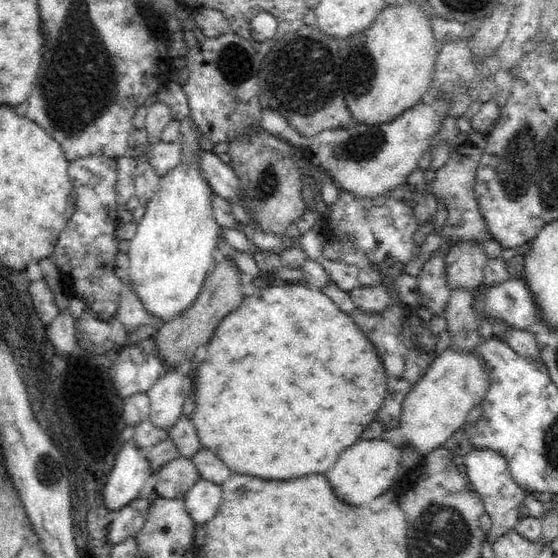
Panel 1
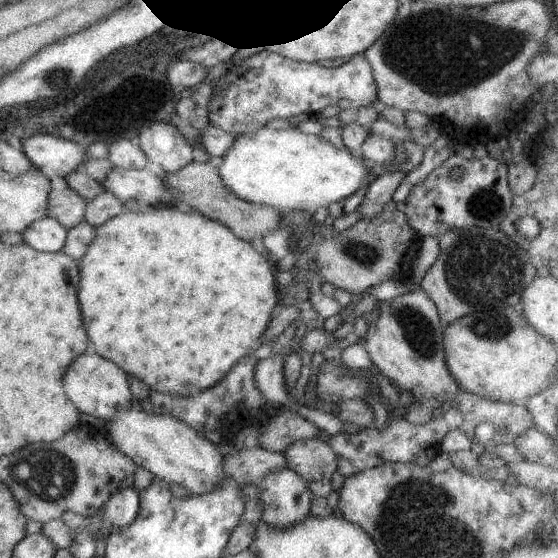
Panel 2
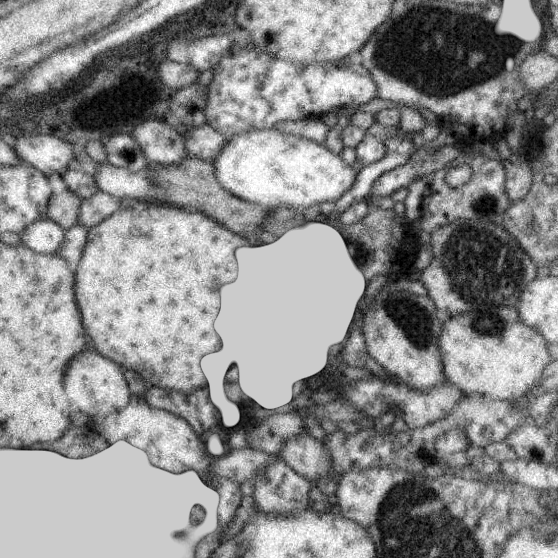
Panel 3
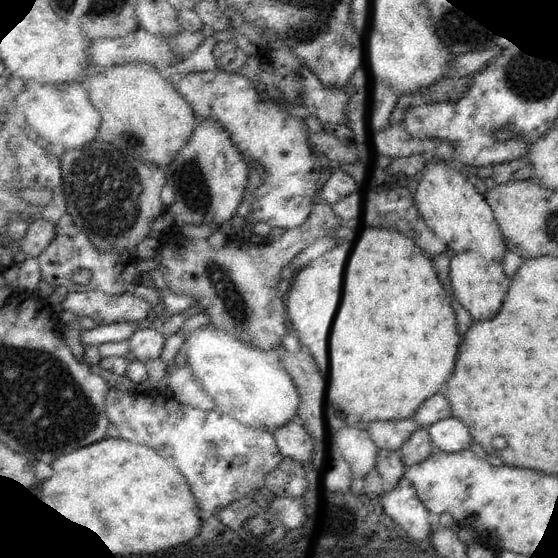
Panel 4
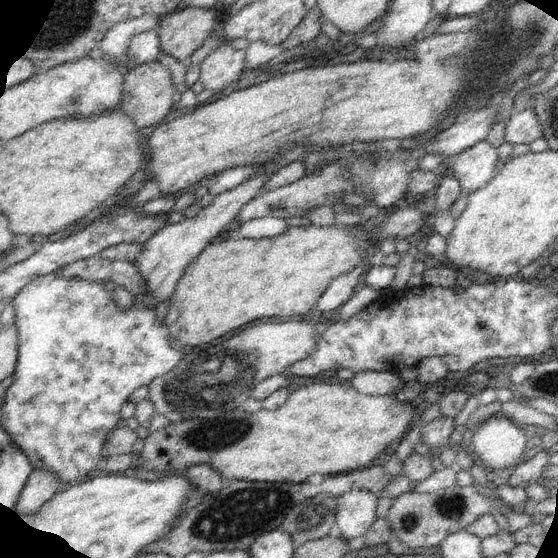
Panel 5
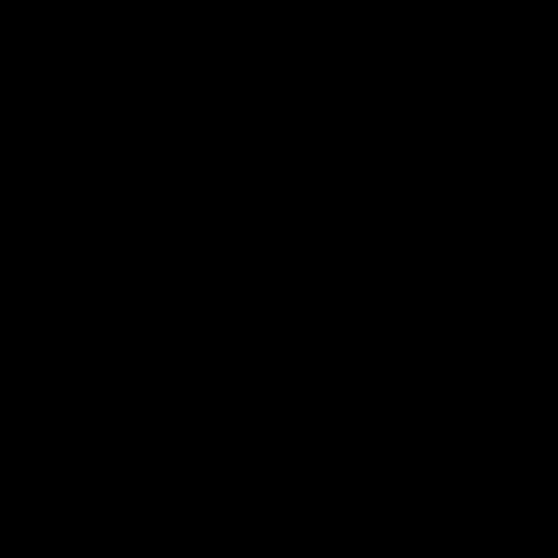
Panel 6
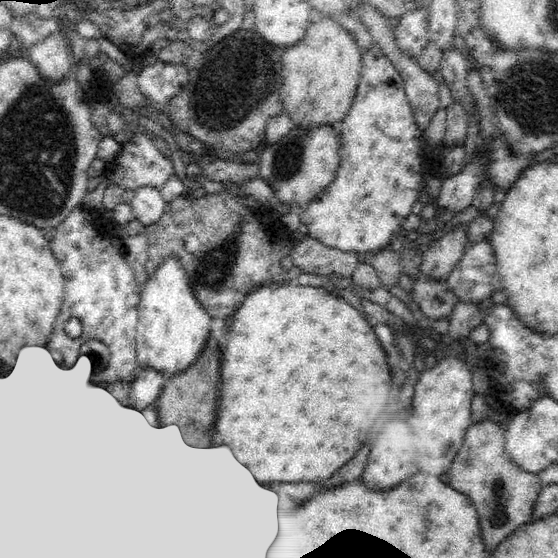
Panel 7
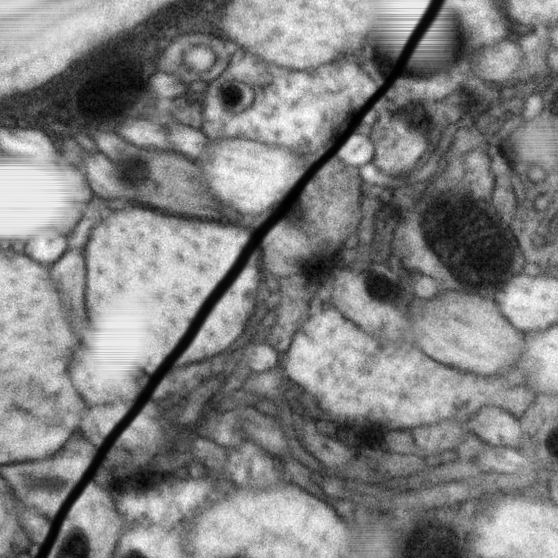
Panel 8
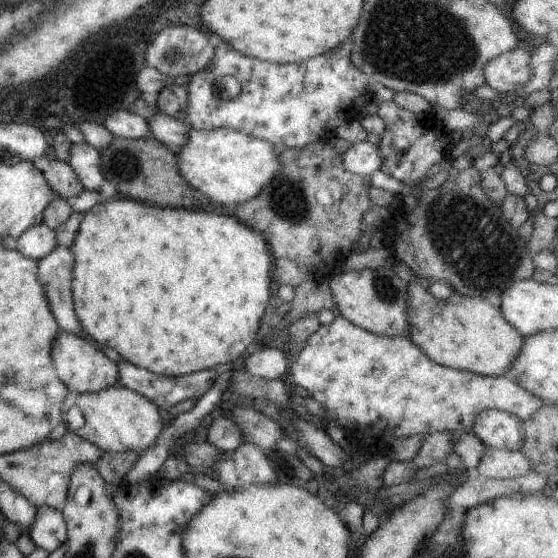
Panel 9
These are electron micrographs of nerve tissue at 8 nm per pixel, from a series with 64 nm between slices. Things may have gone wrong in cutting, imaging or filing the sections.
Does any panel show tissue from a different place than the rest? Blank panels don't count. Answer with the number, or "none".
5

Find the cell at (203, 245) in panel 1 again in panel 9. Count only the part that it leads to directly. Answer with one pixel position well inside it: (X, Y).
(230, 167)

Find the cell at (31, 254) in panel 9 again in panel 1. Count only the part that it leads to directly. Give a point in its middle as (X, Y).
(202, 502)

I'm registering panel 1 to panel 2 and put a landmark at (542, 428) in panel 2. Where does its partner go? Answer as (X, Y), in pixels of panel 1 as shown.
(464, 40)

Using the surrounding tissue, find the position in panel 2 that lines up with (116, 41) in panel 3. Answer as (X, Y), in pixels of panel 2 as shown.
(116, 41)

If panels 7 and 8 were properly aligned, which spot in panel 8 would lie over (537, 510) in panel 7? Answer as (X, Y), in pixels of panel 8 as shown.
(36, 521)

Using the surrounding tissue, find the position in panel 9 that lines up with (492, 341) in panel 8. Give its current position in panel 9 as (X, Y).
(499, 346)

